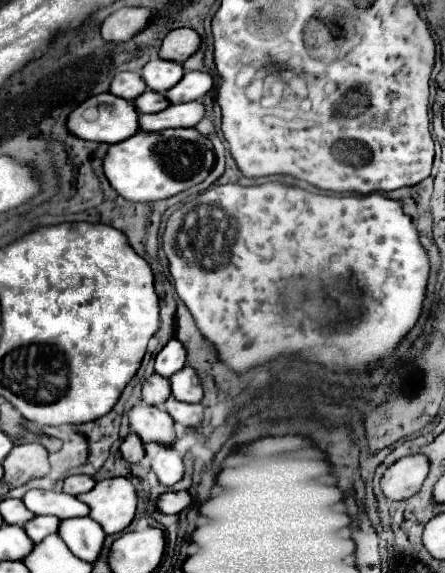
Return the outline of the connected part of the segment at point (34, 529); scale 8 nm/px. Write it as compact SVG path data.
M35 516L25 524L25 532L33 542L45 540L49 534L57 534L59 530L59 518L55 516Z

